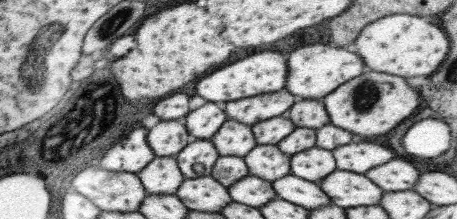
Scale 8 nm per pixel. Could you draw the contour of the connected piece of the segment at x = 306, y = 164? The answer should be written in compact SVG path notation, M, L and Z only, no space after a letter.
M310 148L300 154L292 154L290 158L290 174L304 178L308 182L322 180L330 172L334 172L334 158L330 150L320 150L320 148Z

